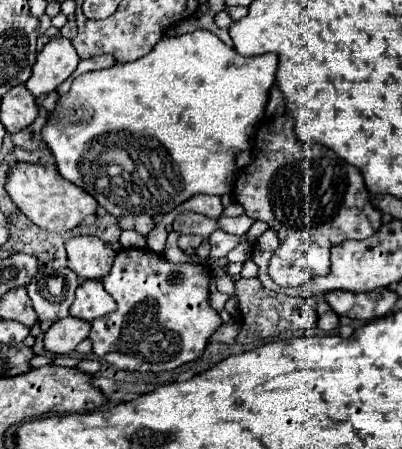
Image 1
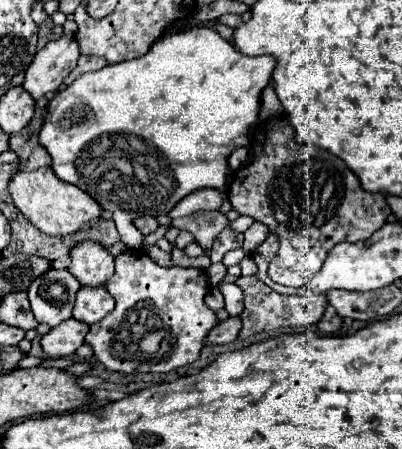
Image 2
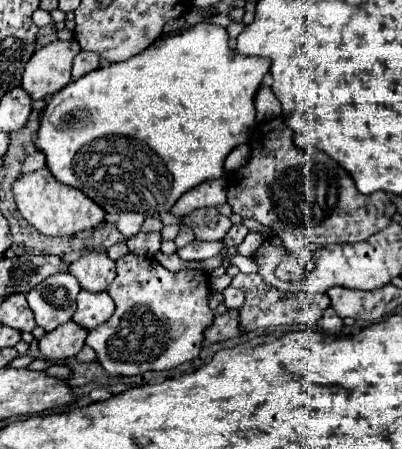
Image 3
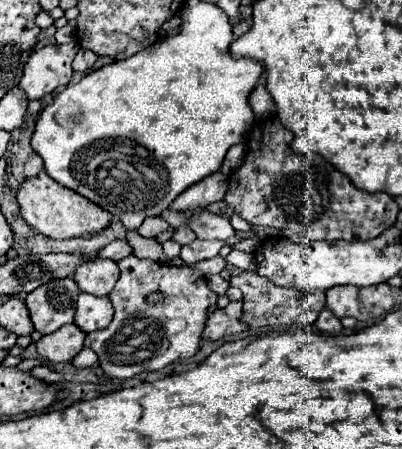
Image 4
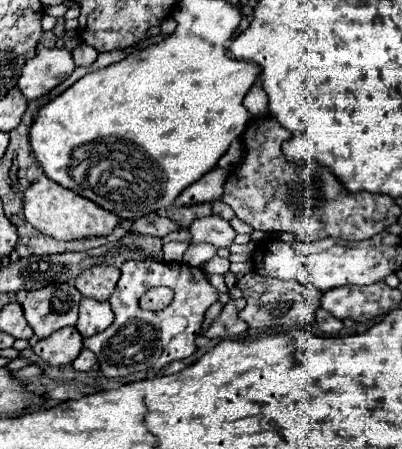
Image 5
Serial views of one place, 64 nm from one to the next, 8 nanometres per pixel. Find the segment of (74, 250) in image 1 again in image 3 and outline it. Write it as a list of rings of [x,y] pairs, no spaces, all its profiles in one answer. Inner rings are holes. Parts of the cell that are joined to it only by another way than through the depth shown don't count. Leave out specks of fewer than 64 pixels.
[[[84,252],[70,264],[70,274],[76,276],[82,290],[106,292],[116,276],[116,262],[104,252]]]

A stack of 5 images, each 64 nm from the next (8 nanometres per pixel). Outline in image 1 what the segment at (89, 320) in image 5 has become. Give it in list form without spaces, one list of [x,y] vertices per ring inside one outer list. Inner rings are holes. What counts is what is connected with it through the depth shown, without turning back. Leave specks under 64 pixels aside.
[[[86,280],[76,290],[76,300],[70,308],[70,316],[92,322],[114,310],[116,310],[116,304],[114,304],[112,296],[108,296],[108,292],[104,290],[102,282]]]

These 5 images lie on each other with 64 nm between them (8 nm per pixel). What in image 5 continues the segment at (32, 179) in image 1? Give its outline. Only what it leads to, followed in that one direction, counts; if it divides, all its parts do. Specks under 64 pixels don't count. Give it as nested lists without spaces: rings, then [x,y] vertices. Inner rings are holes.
[[[40,176],[24,194],[24,214],[26,220],[38,228],[42,234],[48,234],[56,240],[82,240],[82,238],[98,238],[110,236],[114,228],[120,224],[120,218],[98,204],[90,202],[88,198],[58,186],[56,182]]]

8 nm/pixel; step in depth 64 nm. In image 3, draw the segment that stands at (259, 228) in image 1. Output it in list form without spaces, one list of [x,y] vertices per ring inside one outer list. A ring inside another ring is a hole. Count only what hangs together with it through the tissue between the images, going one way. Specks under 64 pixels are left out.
[[[249,231],[243,242],[236,247],[239,254],[243,256],[253,256],[254,252],[262,245],[265,236],[254,231]]]

